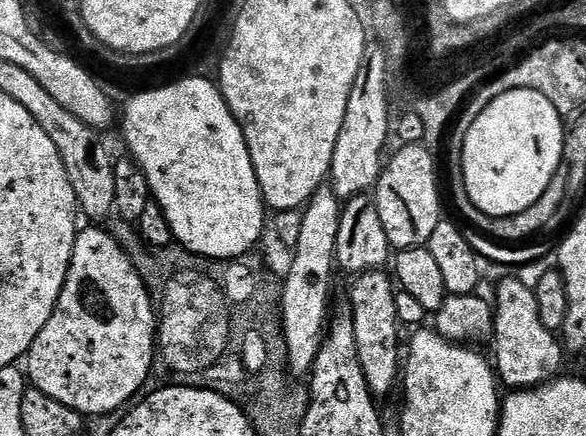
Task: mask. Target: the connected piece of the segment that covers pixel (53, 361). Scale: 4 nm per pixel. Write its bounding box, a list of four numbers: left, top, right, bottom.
[24,226,156,418]

